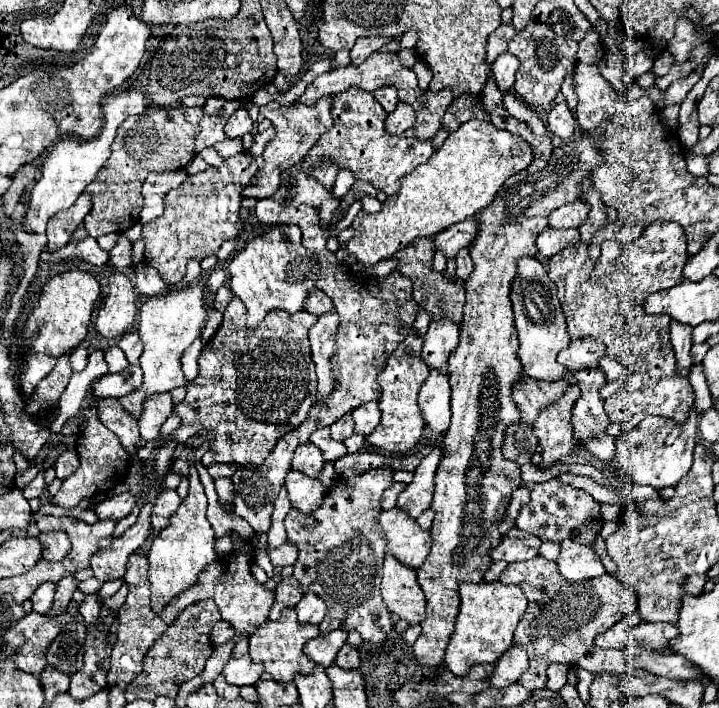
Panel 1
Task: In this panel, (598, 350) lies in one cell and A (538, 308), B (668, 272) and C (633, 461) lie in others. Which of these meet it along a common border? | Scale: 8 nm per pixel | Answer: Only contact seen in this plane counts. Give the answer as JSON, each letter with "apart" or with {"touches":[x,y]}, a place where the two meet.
{"A":{"touches":[559,352]},"B":{"touches":[595,339]},"C":"apart"}

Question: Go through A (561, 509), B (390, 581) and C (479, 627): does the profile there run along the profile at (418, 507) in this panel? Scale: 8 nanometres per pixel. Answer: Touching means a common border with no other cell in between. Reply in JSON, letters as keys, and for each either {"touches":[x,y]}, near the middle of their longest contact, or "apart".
{"A":"apart","B":"apart","C":"apart"}

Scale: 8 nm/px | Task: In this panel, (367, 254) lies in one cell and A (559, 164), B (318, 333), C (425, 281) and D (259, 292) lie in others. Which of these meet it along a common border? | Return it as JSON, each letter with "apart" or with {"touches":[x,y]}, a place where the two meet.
{"A":{"touches":[491,202]},"B":"apart","C":{"touches":[411,241]},"D":"apart"}

